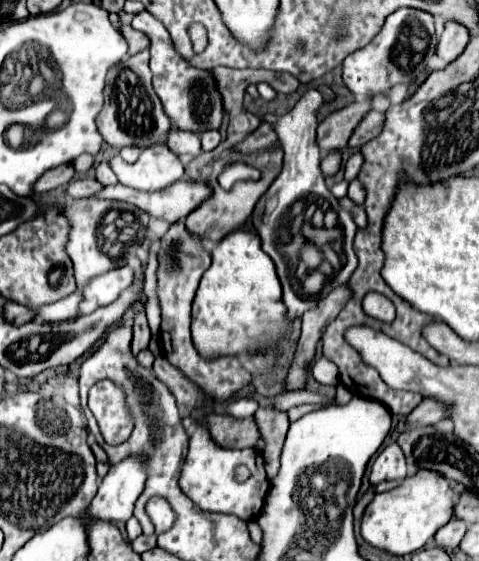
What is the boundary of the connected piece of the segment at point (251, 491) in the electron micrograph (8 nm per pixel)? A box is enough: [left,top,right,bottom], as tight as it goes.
[180,405,270,521]

